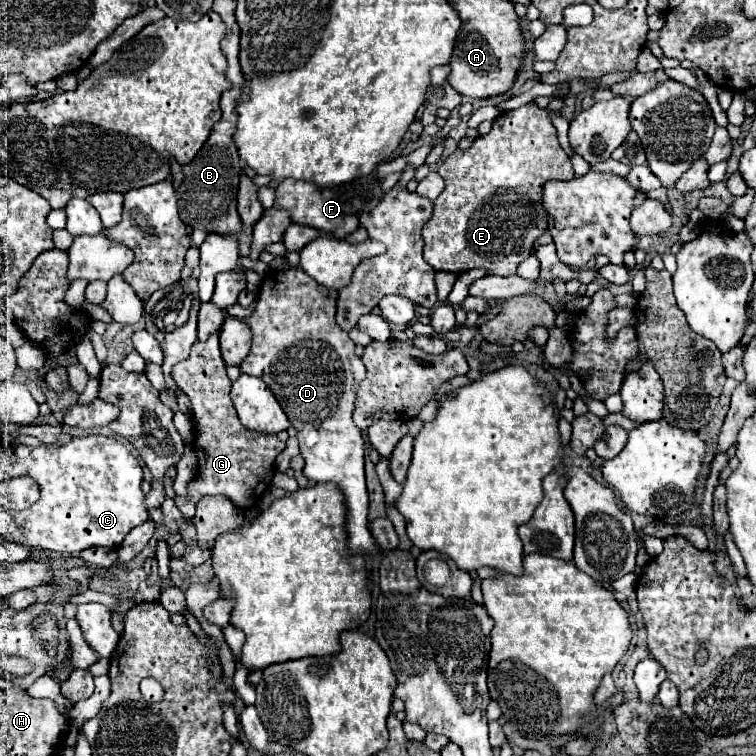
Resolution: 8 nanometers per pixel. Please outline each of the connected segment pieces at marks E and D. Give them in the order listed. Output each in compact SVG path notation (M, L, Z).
M534 101L520 107L520 109L514 109L514 111L506 111L502 115L498 115L498 119L494 121L494 127L488 135L482 135L482 137L476 137L476 141L472 143L472 147L468 151L456 151L454 155L450 155L448 159L444 159L438 167L438 173L442 175L442 179L446 181L446 189L442 191L442 195L434 201L434 217L424 225L422 229L422 237L426 241L424 245L424 259L428 265L434 267L434 271L448 271L448 273L466 273L470 269L476 269L476 267L482 267L486 269L490 275L512 275L516 273L516 267L532 255L532 249L534 249L534 241L546 231L546 223L548 223L548 213L542 205L542 187L546 181L570 181L574 177L574 169L572 169L572 163L568 159L568 155L564 153L564 149L560 147L558 143L558 135L556 135L556 127L550 119L550 113L548 109L542 109L538 107Z
M290 267L286 271L270 269L260 285L258 303L244 321L252 329L252 349L242 361L240 371L260 377L276 395L280 407L288 415L300 441L300 453L306 461L304 475L316 483L336 483L346 495L348 509L348 547L354 555L374 557L376 545L368 531L368 493L364 481L364 439L360 429L352 421L356 389L364 379L364 363L354 353L354 341L344 329L338 327L336 315L336 291L328 291L310 279L302 267Z

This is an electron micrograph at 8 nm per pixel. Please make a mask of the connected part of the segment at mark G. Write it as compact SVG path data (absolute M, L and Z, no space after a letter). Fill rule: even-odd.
M218 333L210 337L206 343L196 341L192 345L190 357L174 365L172 373L176 385L190 397L194 407L194 425L196 425L196 455L198 455L198 473L188 483L190 499L176 497L178 509L186 519L194 517L194 507L204 495L224 495L238 509L250 509L262 493L269 489L270 479L274 473L274 459L284 451L286 443L282 443L276 435L262 435L258 431L246 429L234 409L230 399L230 379L226 375L226 365L220 357Z

